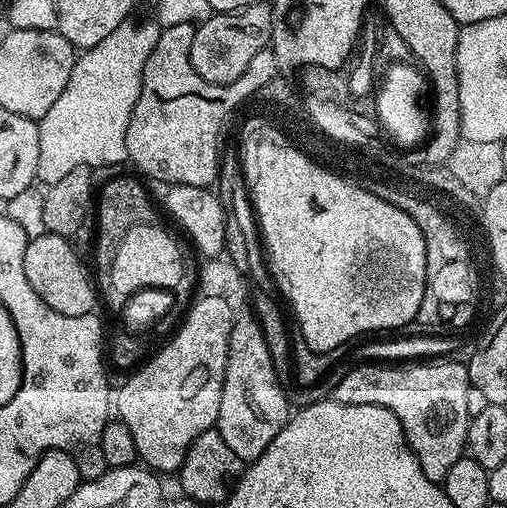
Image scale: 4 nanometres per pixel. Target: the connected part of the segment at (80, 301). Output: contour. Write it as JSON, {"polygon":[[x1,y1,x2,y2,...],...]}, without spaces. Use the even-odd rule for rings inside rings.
{"polygon":[[45,234,35,239,29,240,24,249,24,277,28,279,28,285,36,289,40,301,56,313,64,313,68,317,80,317,81,315,91,314,94,308,94,287,90,284,90,275,82,268,82,263,78,260,78,255,74,252,74,247,69,238,64,235]]}

